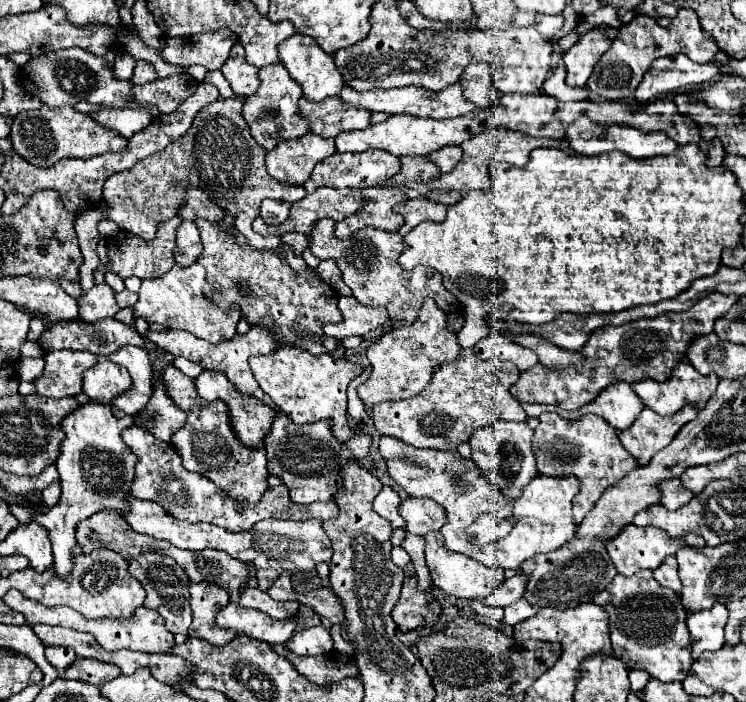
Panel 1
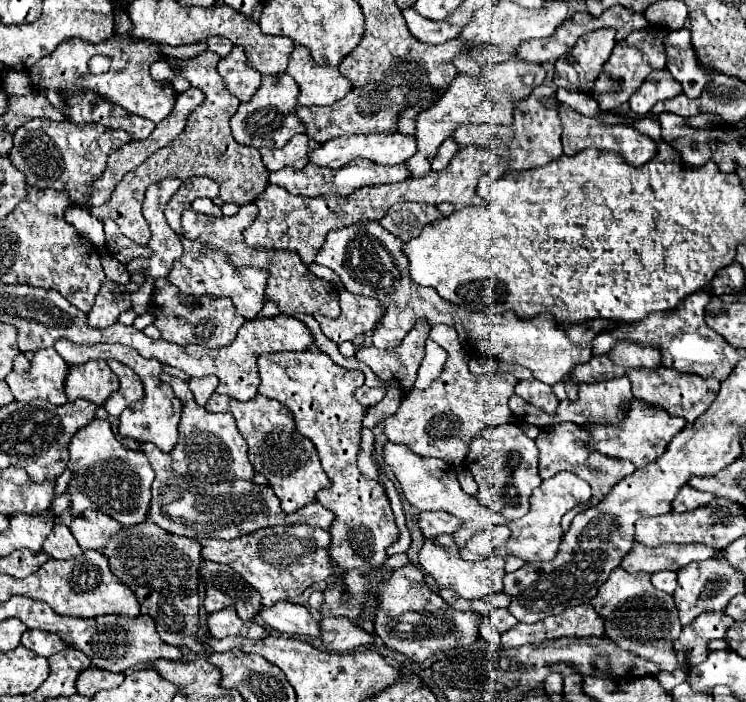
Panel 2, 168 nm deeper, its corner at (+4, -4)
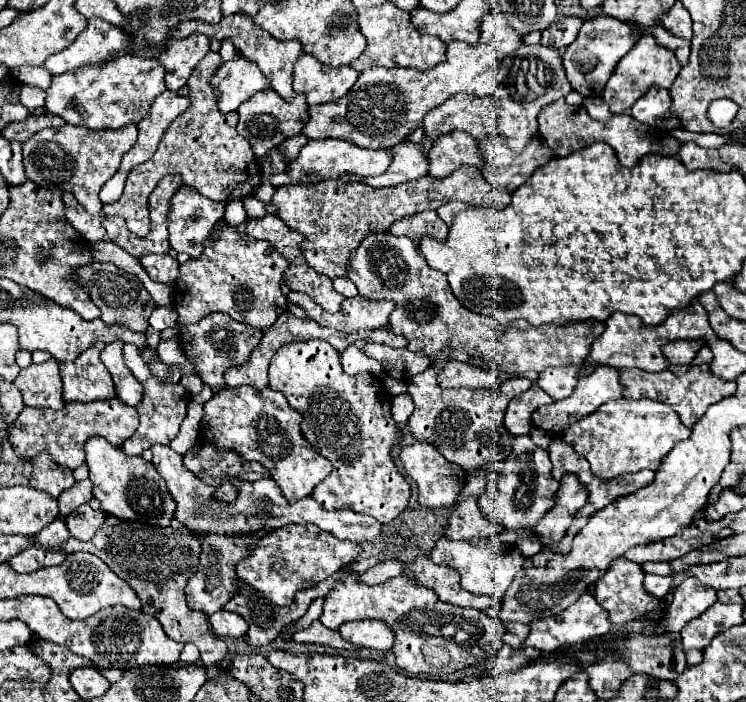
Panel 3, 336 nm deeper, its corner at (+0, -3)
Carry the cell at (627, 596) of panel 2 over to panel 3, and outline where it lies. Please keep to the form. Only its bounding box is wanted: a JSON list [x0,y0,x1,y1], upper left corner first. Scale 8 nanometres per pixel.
[595,558,661,628]

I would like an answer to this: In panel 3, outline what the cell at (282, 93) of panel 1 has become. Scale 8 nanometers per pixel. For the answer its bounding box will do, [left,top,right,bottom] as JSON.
[237,90,307,158]

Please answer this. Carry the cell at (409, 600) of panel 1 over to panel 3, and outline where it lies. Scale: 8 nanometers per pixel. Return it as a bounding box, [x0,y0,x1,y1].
[319,576,505,676]

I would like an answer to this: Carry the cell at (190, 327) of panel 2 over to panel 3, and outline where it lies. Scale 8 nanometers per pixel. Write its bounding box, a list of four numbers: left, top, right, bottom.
[183,314,261,394]

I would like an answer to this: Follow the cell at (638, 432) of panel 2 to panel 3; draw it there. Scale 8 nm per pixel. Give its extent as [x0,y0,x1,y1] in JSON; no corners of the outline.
[561,398,691,480]

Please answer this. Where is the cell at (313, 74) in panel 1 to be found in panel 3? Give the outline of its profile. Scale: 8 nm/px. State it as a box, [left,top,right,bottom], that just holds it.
[293,54,359,104]

